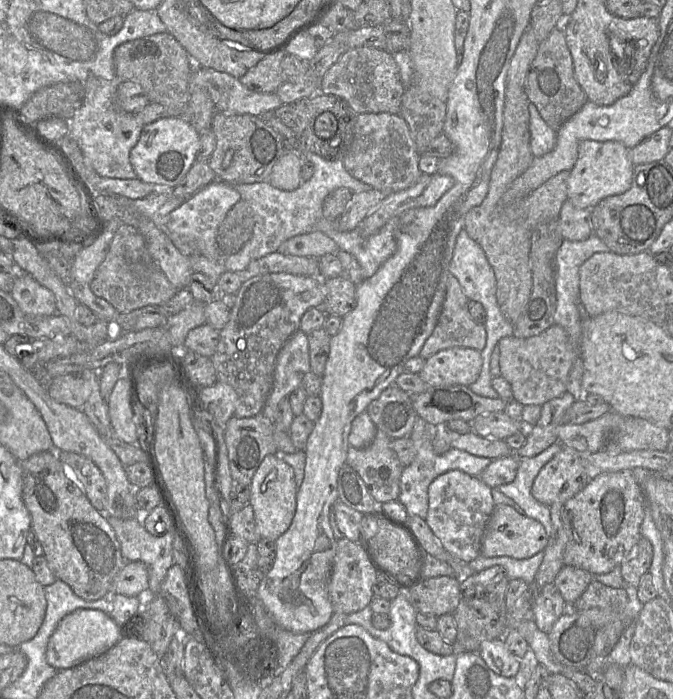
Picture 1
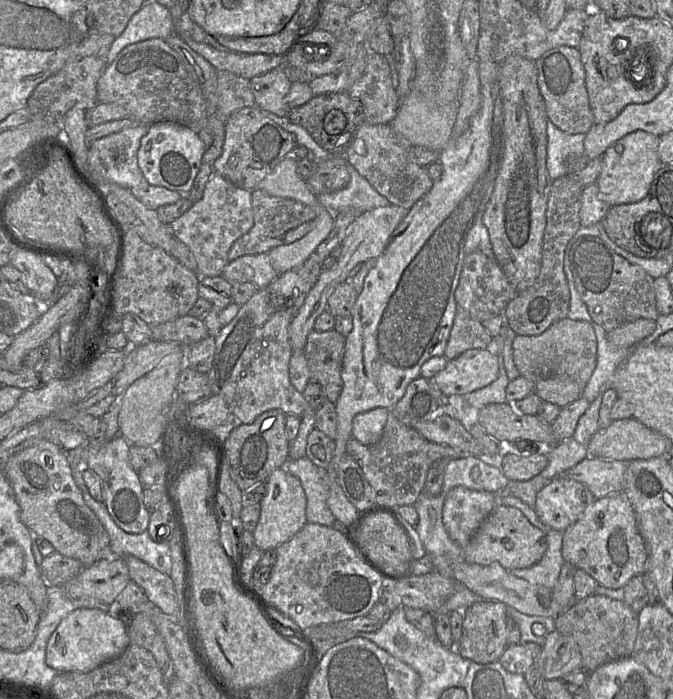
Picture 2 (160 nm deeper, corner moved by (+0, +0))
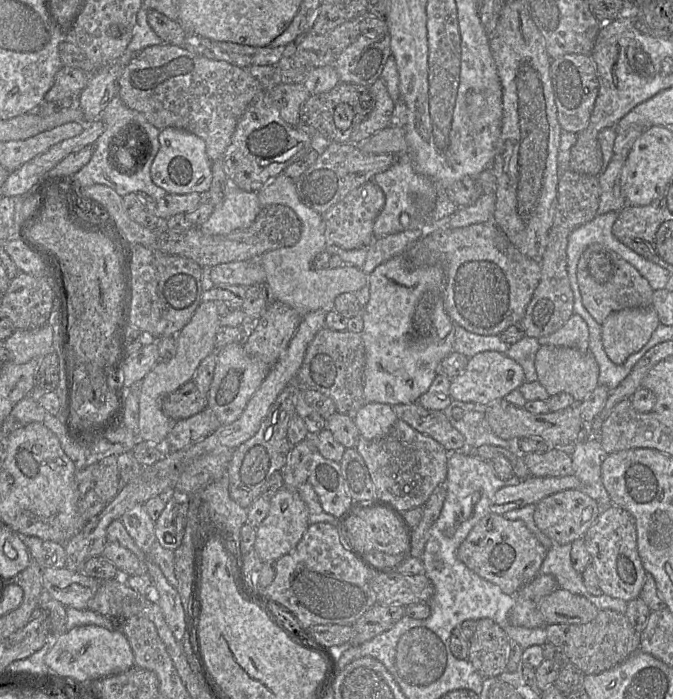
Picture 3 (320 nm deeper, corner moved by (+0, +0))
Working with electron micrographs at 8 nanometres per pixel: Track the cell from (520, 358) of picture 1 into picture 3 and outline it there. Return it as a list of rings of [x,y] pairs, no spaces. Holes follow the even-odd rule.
[[[574,314],[562,328],[538,341],[541,346],[552,345],[589,351],[589,328],[583,318]]]

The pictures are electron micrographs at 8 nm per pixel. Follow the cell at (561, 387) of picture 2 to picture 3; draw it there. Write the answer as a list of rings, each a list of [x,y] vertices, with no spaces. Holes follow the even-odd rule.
[[[544,345],[536,354],[535,369],[537,381],[546,389],[550,396],[558,393],[569,393],[576,404],[585,401],[599,386],[599,366],[590,351],[576,348]]]

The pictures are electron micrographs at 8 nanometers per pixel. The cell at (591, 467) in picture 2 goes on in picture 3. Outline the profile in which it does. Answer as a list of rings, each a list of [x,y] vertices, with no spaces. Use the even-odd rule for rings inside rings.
[[[575,475],[561,477],[534,477],[521,480],[517,485],[506,486],[495,492],[490,510],[503,515],[513,509],[528,504],[536,505],[543,498],[568,489],[580,489],[580,481]]]

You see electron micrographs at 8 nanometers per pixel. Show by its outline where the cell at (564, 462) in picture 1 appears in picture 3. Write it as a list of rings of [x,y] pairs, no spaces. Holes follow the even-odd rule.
[[[568,489],[549,495],[535,505],[534,522],[553,543],[571,544],[583,538],[586,531],[597,519],[602,507],[580,489]]]

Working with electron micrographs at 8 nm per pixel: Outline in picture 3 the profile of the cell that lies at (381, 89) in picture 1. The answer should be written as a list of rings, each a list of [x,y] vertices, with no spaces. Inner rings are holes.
[[[378,79],[370,87],[370,91],[374,97],[375,105],[368,119],[353,132],[348,142],[355,144],[355,146],[391,126],[395,103],[388,92],[387,86],[382,79]]]

